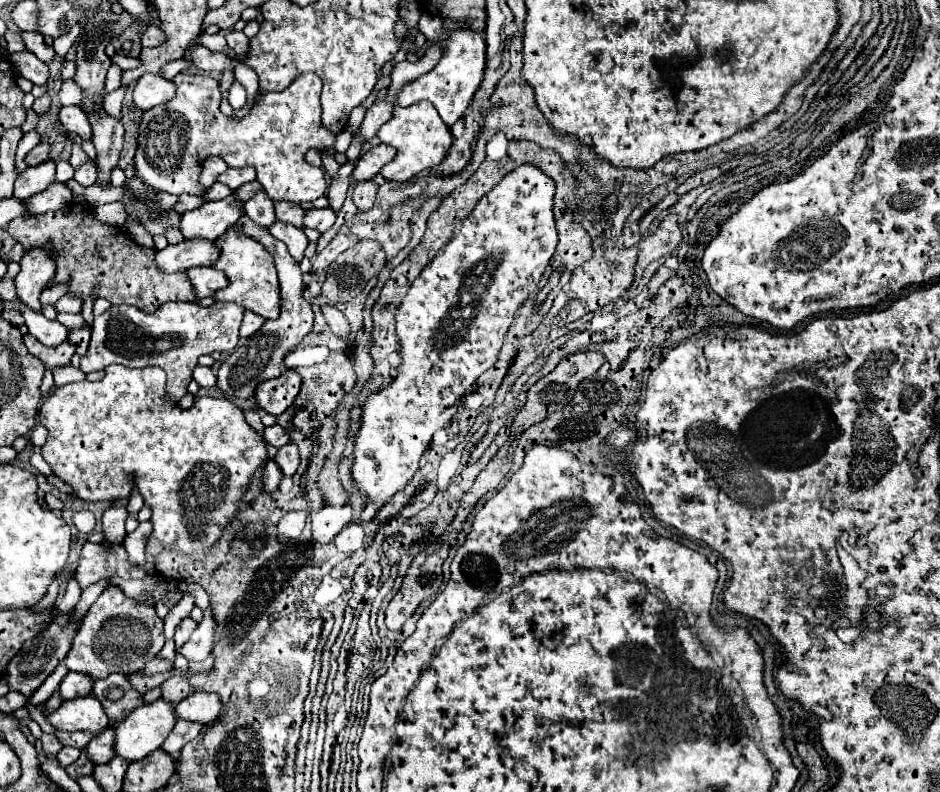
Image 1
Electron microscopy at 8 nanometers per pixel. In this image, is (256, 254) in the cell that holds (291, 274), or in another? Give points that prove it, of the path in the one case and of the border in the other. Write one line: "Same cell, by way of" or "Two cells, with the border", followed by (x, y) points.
Two cells, with the border (235, 224), (235, 227), (241, 233), (260, 241), (261, 245), (273, 256), (280, 281), (281, 306), (279, 312)

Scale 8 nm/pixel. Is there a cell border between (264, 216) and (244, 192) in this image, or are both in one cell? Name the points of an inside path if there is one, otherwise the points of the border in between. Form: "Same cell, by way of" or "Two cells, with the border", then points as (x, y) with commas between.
Two cells, with the border (243, 204), (245, 204), (251, 197), (253, 197), (253, 195), (257, 193), (258, 190), (262, 190)

